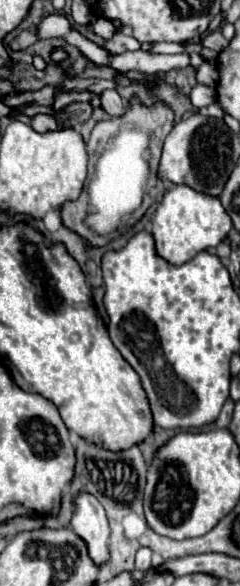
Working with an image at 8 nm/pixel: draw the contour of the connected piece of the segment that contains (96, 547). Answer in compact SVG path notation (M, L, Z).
M80 492L74 498L74 514L70 520L72 530L88 544L90 558L102 566L108 562L108 518L102 504L90 492Z

